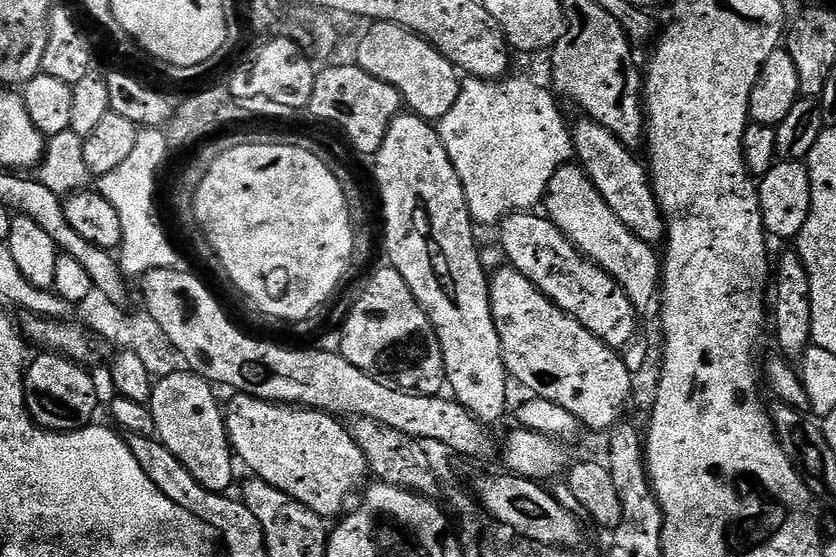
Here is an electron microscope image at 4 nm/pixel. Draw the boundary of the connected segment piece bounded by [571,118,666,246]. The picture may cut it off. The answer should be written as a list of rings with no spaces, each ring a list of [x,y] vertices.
[[[587,118],[580,120],[571,131],[573,151],[579,165],[594,182],[595,188],[622,222],[622,226],[629,228],[642,242],[653,246],[663,245],[666,240],[664,215],[656,201],[647,167],[632,153],[635,151],[631,147],[624,145],[605,127]]]

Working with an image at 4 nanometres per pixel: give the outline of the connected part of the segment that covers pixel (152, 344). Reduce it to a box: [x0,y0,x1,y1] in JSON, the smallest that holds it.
[78,288,180,380]

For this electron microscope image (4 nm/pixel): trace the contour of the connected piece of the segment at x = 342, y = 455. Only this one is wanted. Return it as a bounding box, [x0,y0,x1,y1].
[226,394,370,517]

